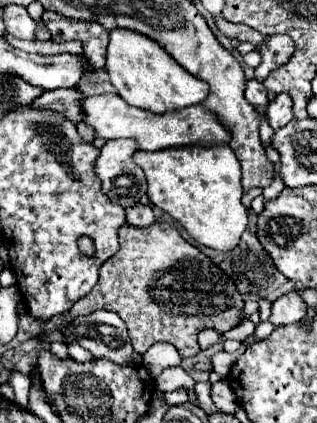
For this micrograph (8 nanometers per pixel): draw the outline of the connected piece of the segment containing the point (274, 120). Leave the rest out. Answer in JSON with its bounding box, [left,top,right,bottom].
[266,94,294,130]

